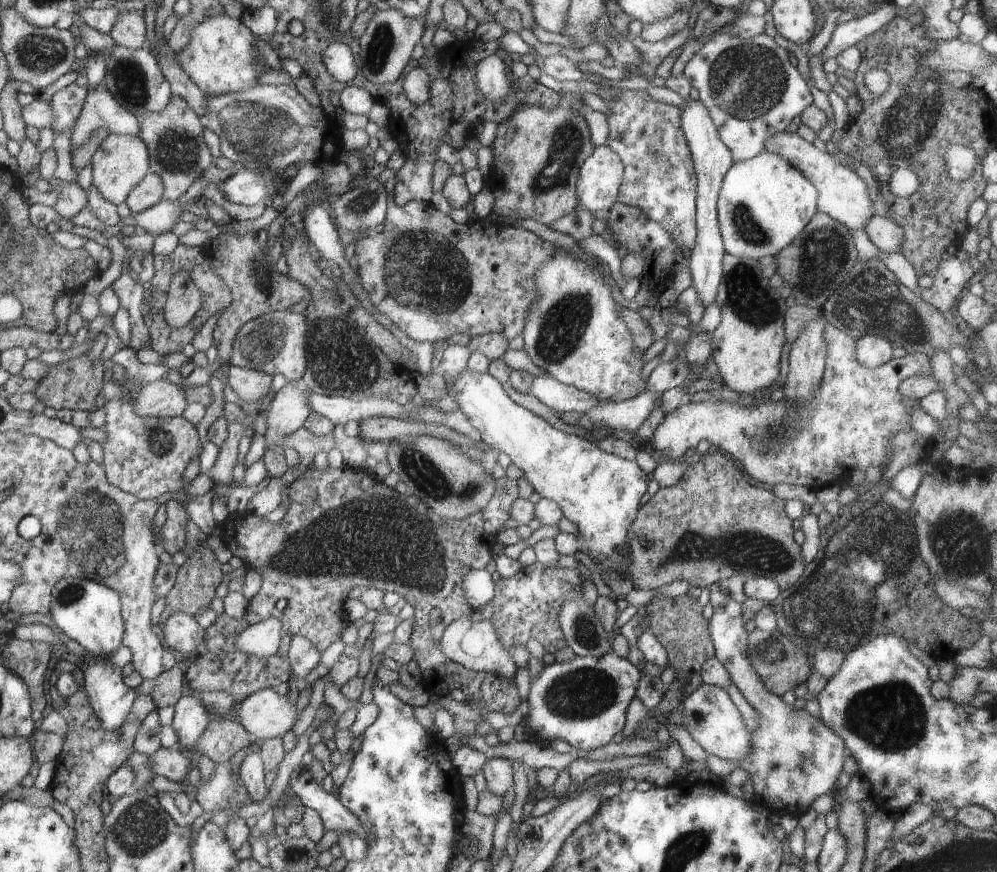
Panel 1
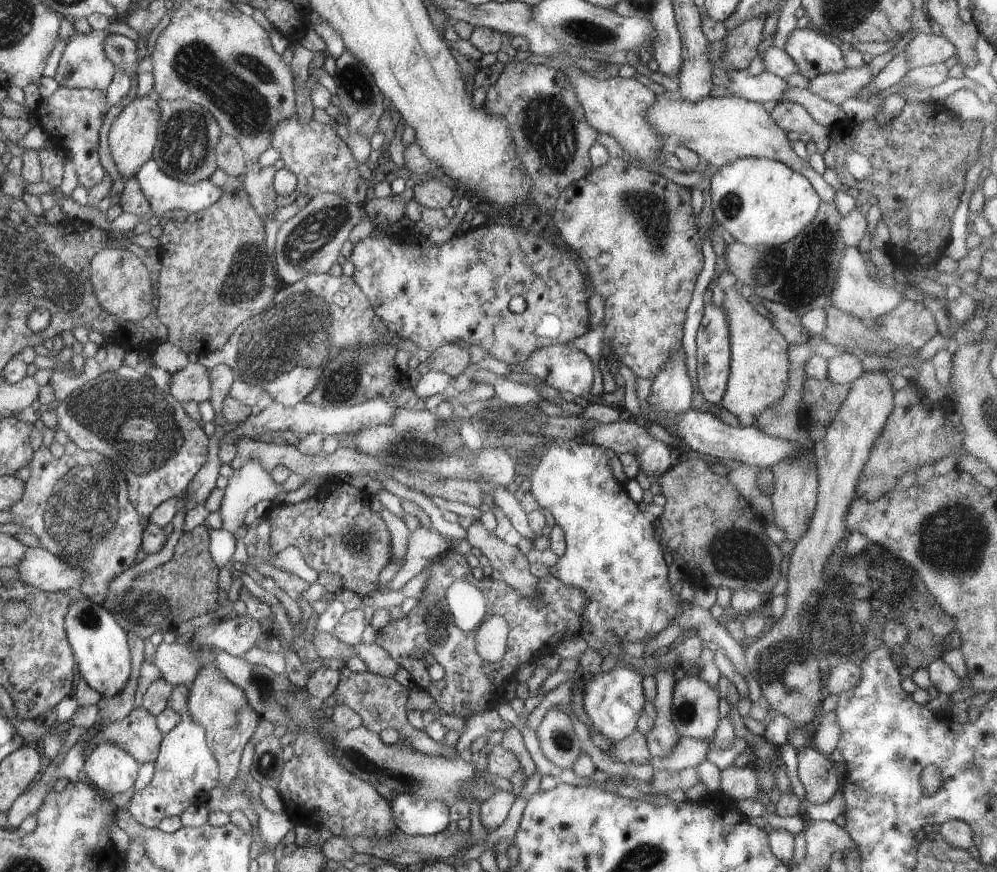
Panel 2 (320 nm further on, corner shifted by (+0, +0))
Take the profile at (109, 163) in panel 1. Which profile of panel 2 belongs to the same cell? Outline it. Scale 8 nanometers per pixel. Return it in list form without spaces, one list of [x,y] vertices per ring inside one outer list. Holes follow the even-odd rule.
[[[149,95],[132,100],[114,120],[108,132],[108,144],[118,173],[125,180],[136,177],[141,168],[153,158],[155,143],[158,140],[158,122],[160,122],[160,108],[157,101],[152,100]]]

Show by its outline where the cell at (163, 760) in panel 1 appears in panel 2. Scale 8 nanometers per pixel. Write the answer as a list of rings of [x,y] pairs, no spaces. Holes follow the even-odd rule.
[[[140,707],[118,722],[91,727],[81,738],[86,740],[86,757],[100,742],[112,742],[144,765],[156,762],[164,734],[157,725],[157,718],[148,709]]]

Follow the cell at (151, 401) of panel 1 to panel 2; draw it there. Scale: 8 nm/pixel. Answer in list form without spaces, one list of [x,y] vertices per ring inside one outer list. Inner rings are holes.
[[[189,363],[180,372],[170,373],[170,386],[167,391],[180,404],[209,401],[211,396],[210,369],[202,364]]]

